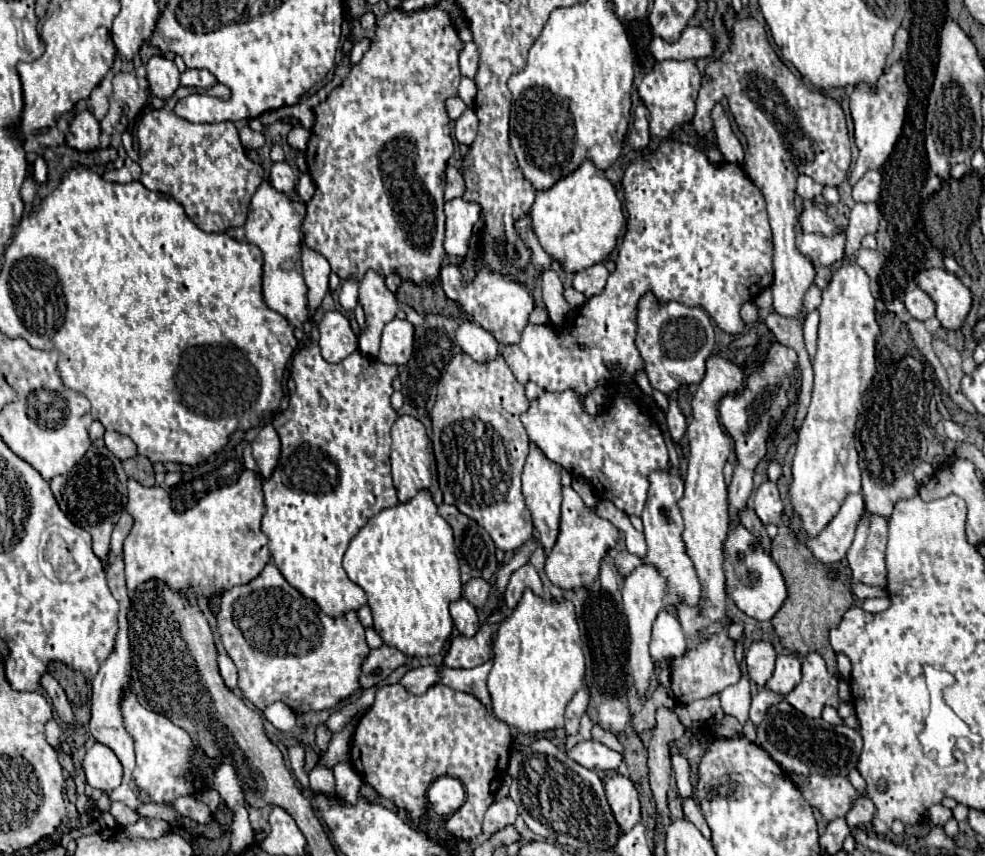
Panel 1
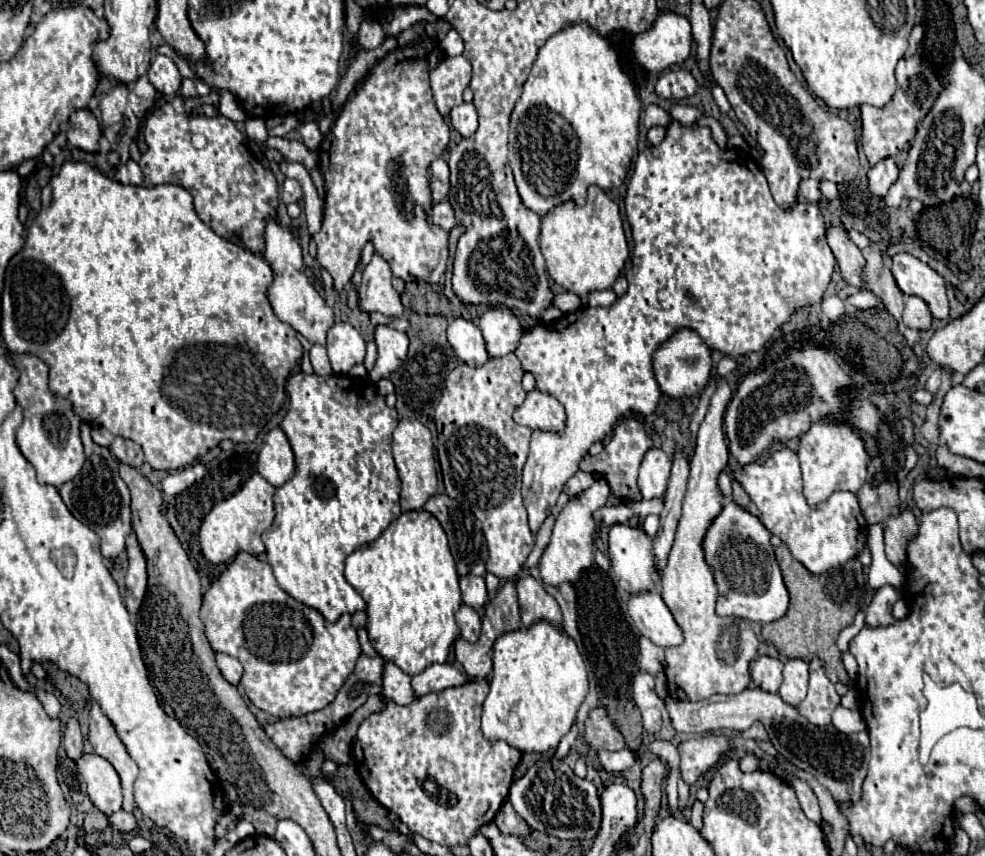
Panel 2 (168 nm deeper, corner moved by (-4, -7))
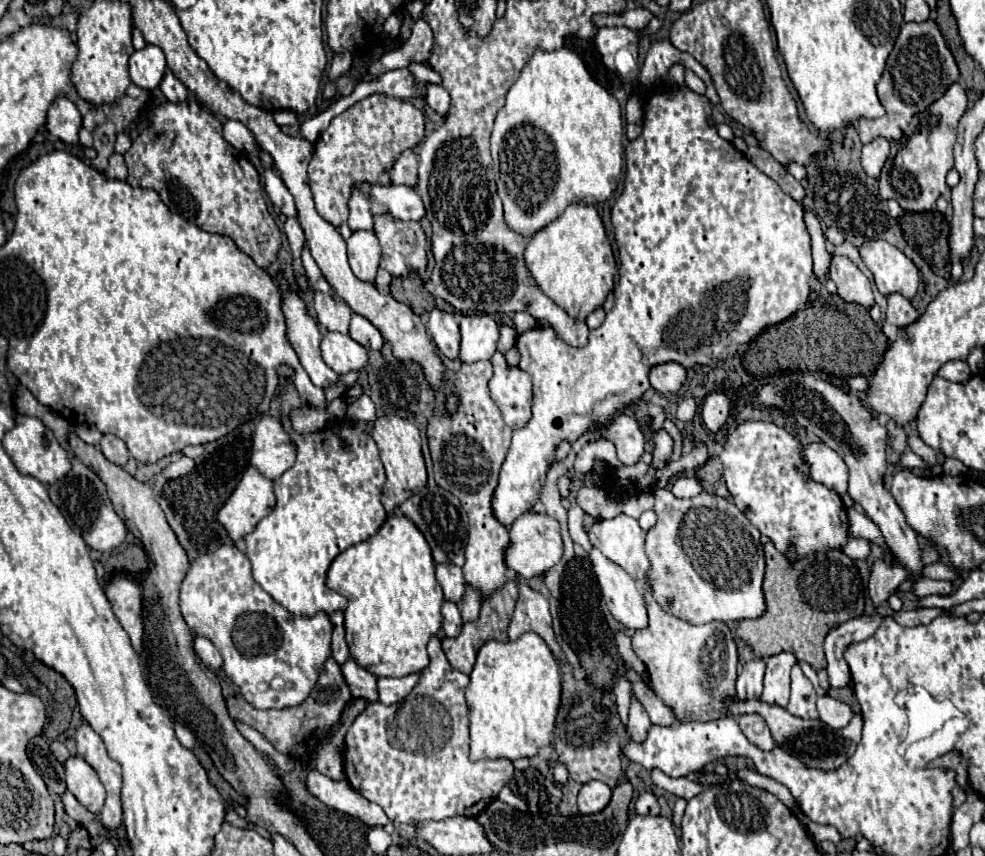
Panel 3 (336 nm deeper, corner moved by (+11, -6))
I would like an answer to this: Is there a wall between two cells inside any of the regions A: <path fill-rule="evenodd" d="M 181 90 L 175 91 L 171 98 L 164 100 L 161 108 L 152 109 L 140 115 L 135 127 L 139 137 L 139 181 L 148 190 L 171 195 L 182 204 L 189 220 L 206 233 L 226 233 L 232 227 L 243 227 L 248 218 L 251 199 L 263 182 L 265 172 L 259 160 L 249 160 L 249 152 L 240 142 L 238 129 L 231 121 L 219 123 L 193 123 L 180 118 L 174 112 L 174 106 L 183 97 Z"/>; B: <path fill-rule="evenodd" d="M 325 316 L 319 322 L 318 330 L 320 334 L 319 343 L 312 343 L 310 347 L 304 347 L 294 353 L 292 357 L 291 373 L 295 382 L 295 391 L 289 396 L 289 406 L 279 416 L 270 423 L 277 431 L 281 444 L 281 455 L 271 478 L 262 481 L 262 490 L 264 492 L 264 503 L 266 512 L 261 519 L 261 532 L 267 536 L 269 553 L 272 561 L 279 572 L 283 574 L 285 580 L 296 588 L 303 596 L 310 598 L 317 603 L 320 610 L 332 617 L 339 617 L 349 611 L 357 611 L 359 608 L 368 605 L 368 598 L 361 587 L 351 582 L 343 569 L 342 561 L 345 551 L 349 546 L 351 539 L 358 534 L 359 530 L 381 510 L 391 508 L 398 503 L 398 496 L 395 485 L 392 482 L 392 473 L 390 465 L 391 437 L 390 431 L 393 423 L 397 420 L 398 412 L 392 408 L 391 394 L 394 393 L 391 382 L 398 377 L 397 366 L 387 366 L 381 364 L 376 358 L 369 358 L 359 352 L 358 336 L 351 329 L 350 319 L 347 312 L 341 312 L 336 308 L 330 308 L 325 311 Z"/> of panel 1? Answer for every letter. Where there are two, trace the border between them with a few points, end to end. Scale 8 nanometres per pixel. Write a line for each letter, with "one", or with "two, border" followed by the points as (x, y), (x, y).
A: one
B: two, border (318, 344), (320, 354), (329, 362), (340, 361), (358, 349)

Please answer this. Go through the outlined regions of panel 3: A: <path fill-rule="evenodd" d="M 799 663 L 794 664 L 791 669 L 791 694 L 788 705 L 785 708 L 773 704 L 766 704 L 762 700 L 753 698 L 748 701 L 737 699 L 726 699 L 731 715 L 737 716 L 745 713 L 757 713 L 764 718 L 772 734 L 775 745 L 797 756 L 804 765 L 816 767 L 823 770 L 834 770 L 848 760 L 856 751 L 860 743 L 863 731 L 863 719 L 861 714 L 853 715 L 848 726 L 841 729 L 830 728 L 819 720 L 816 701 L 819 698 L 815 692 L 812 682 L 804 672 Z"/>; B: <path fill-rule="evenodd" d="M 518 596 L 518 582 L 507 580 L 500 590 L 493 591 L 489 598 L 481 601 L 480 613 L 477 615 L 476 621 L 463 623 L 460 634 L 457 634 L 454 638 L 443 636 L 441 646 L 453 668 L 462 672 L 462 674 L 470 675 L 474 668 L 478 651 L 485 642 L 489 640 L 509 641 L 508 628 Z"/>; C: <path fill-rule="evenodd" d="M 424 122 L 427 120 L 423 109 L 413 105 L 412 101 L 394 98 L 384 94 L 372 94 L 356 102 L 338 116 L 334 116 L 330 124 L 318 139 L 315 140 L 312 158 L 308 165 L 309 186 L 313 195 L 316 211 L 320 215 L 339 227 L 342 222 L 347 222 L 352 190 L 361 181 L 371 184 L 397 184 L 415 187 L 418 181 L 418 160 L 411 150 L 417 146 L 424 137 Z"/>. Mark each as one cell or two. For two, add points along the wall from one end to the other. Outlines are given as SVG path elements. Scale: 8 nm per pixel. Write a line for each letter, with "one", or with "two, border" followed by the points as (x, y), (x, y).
A: two, border (784, 709), (799, 717), (818, 719)
B: one
C: two, border (410, 149), (404, 149), (387, 170), (387, 176), (391, 182)

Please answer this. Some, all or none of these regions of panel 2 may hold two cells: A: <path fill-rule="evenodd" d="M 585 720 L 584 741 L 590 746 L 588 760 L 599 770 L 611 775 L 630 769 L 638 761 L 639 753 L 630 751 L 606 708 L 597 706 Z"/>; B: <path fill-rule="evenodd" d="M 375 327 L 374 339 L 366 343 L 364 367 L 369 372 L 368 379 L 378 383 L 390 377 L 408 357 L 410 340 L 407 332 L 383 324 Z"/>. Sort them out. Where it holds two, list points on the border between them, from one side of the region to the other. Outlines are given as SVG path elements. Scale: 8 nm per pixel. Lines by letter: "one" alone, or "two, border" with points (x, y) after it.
A: two, border (625, 748), (623, 747), (619, 750), (599, 748), (593, 754), (597, 766)
B: two, border (374, 339), (376, 355), (370, 371)

